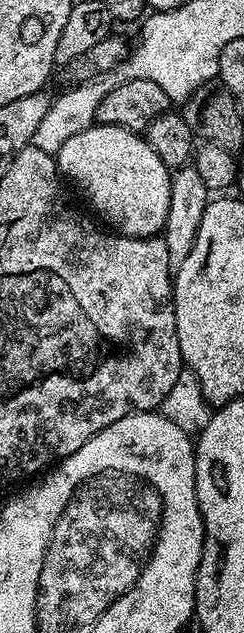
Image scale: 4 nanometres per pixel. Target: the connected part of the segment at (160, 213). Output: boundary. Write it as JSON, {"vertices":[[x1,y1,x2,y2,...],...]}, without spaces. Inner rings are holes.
{"vertices":[[93,123,92,127,84,128,78,134,66,138,60,149,55,152,56,167,63,179,72,184,88,199,88,204,101,216,109,229,115,230,121,236,134,238,150,238,163,233,166,214,170,210,170,186,172,172,154,154,147,139,139,132,131,132,122,126]]}

